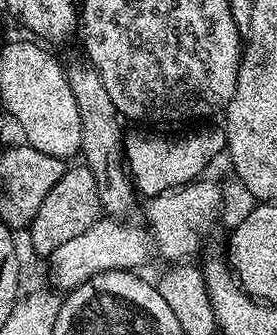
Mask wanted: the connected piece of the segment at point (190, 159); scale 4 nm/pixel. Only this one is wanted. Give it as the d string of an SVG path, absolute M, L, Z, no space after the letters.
M226 129L199 130L196 134L187 134L183 142L174 142L171 138L158 138L155 134L131 134L123 139L125 165L140 195L154 196L166 194L188 182L196 181L199 174L211 162L214 154L222 155L227 149Z

